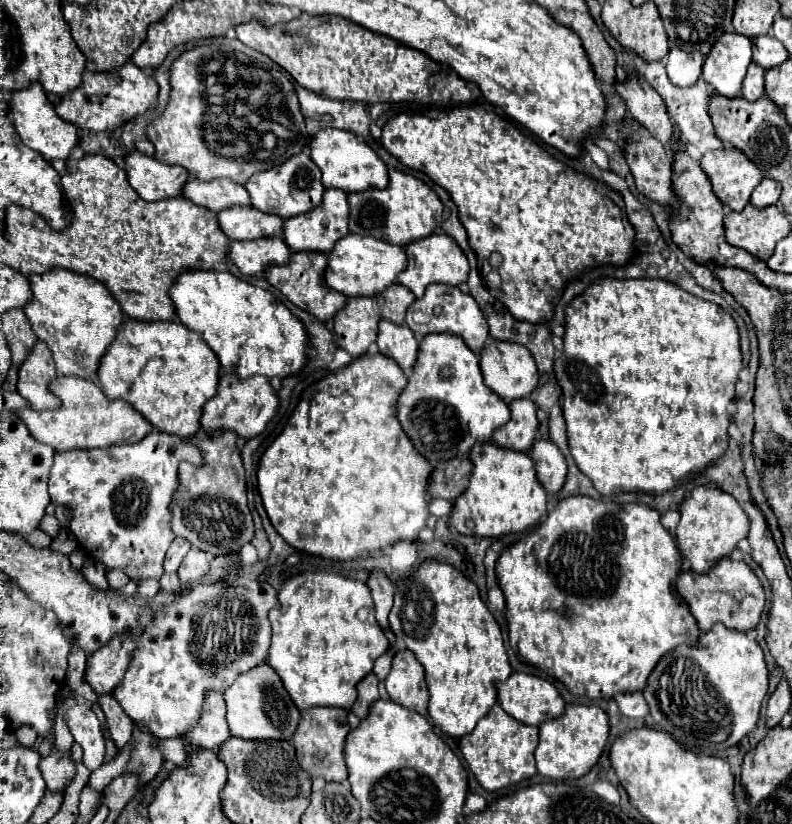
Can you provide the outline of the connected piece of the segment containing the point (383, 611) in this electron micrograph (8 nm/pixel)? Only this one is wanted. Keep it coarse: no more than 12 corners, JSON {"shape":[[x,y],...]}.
{"shape":[[382,570],[370,574],[368,586],[376,604],[376,620],[390,628],[394,586]]}

